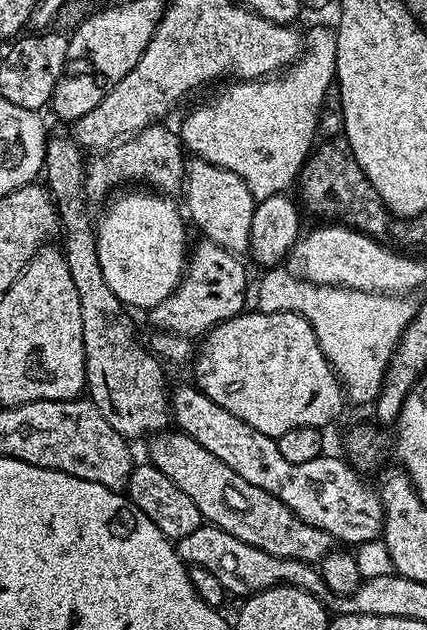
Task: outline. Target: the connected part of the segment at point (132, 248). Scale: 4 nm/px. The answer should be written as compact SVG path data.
M152 189L129 190L133 191L118 194L102 213L101 220L96 220L99 269L103 269L103 281L111 285L111 293L115 293L126 308L152 309L172 294L185 274L186 220L182 208L169 200L172 198Z

